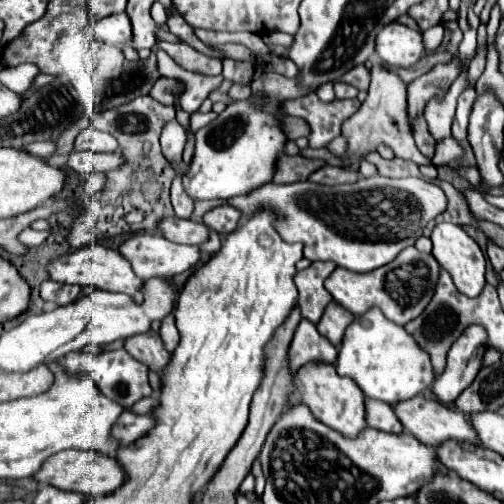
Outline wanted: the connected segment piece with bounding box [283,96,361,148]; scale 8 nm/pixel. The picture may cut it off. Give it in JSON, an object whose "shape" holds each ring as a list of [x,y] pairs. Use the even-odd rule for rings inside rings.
{"shape":[[[303,96],[303,98],[297,98],[297,100],[285,100],[283,102],[283,112],[289,114],[289,116],[303,118],[309,124],[311,132],[309,132],[307,140],[309,140],[309,146],[311,148],[325,148],[333,138],[337,138],[341,134],[341,124],[349,116],[353,116],[359,106],[361,104],[359,104],[357,98],[353,98],[353,100],[333,100],[333,102],[325,104],[317,96]]]}

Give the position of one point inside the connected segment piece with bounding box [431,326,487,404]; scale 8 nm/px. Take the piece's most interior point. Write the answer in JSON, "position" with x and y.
{"position":[464,359]}

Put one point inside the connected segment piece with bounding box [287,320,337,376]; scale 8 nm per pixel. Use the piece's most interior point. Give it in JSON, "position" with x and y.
{"position":[308,345]}

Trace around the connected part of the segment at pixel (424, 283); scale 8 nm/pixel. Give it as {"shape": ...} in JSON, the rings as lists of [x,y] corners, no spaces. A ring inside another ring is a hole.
{"shape":[[[409,246],[397,256],[397,260],[393,260],[393,262],[385,264],[385,268],[377,268],[369,274],[355,274],[345,268],[335,268],[333,274],[325,280],[325,288],[335,298],[337,304],[341,304],[355,316],[365,314],[369,308],[377,306],[389,320],[403,326],[409,320],[417,318],[421,314],[421,310],[425,310],[425,306],[429,304],[429,300],[435,292],[439,268],[441,266],[437,264],[437,260],[431,254],[423,254],[415,246]]]}

